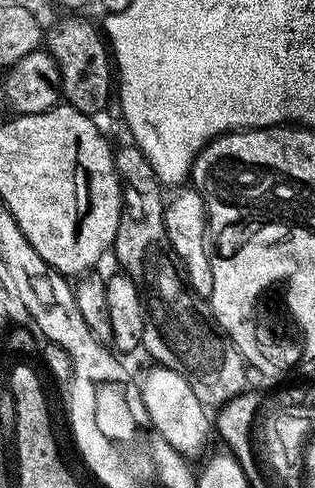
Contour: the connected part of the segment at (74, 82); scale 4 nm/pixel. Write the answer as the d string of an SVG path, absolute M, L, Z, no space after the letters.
M61 18L50 30L48 27L44 31L43 46L61 73L64 101L79 112L97 116L109 102L109 90L111 94L111 54L102 31L98 27L96 30L85 18Z

